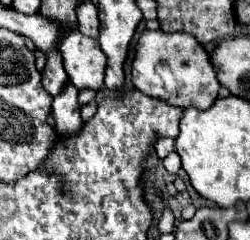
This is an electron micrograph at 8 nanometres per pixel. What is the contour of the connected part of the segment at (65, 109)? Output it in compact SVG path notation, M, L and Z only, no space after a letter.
M67 86L61 98L53 98L53 118L55 118L57 134L69 136L69 134L81 132L83 120L79 114L77 90L73 90L73 86Z

